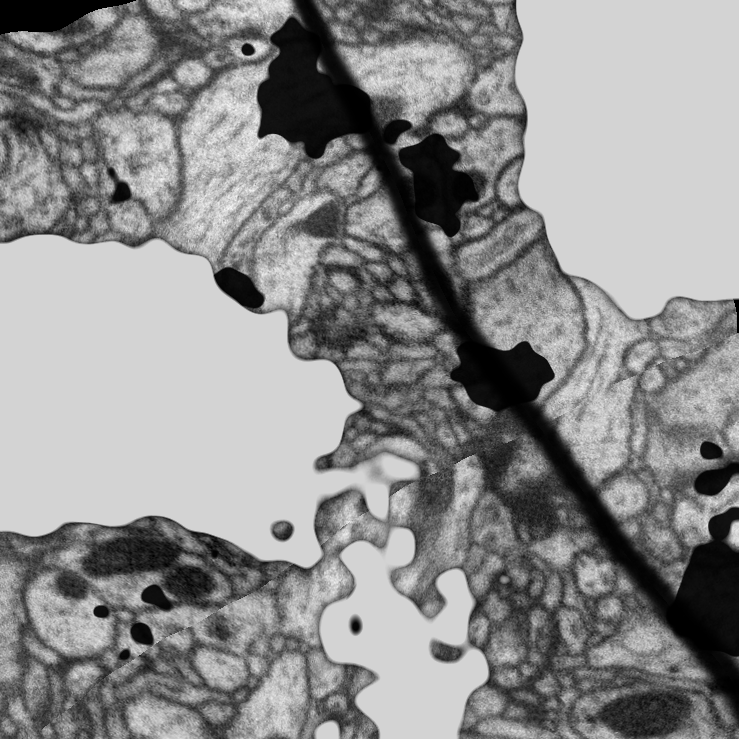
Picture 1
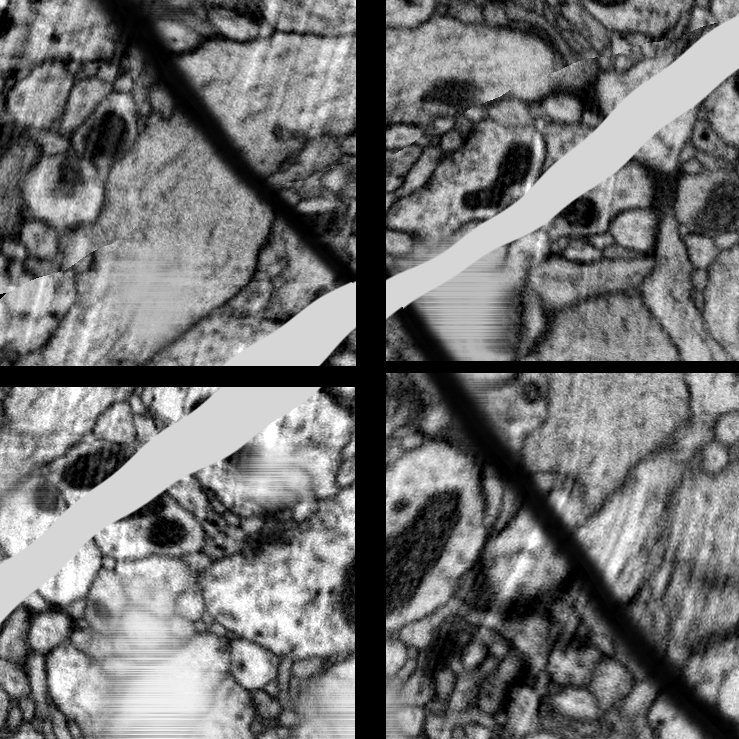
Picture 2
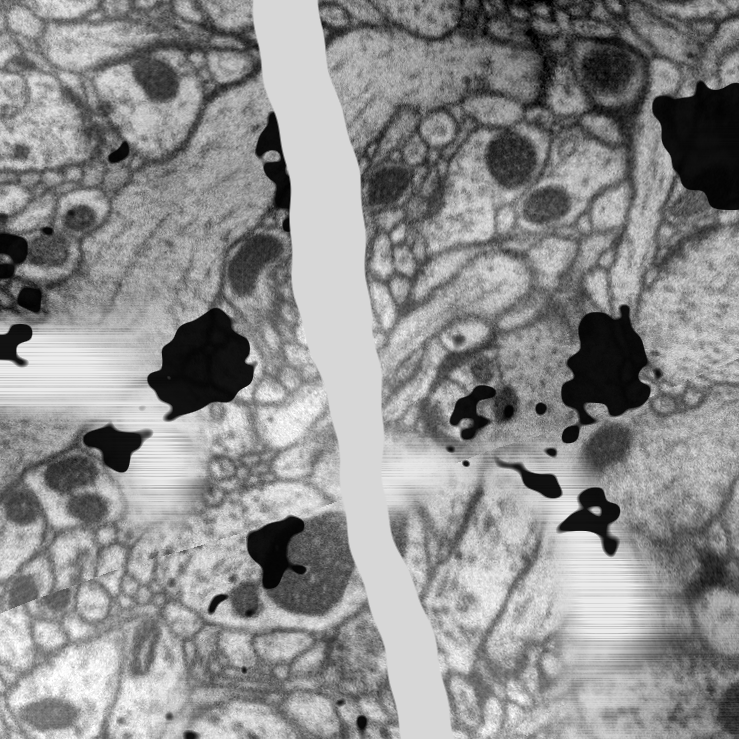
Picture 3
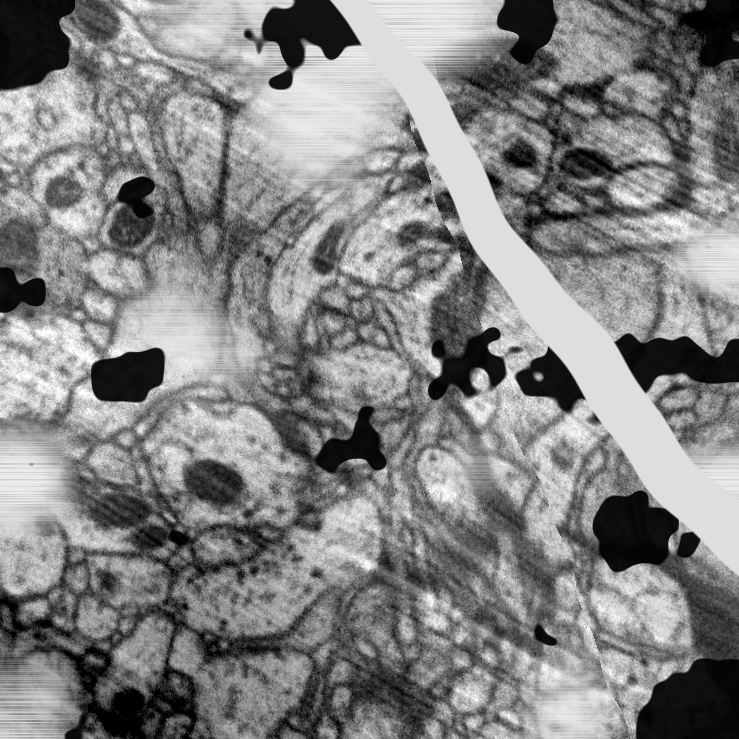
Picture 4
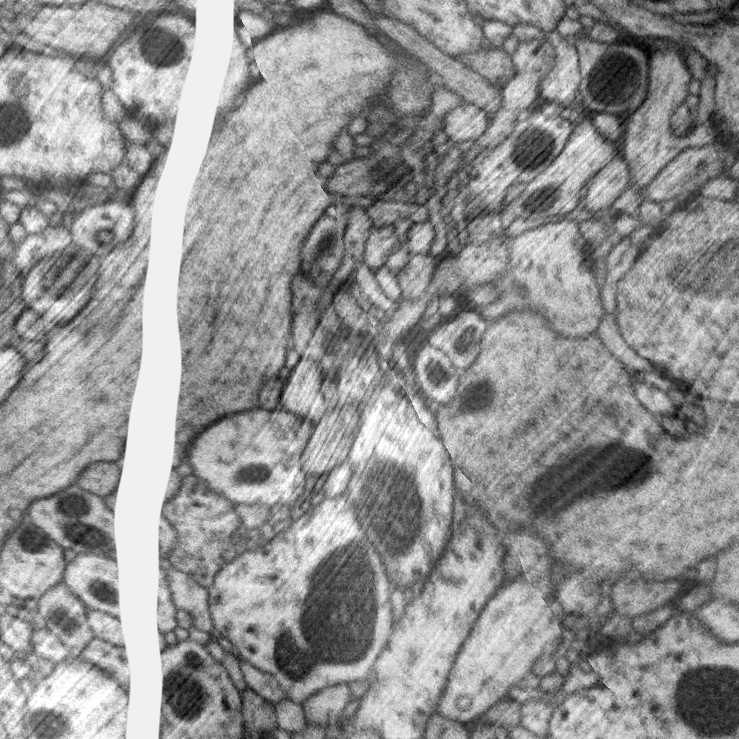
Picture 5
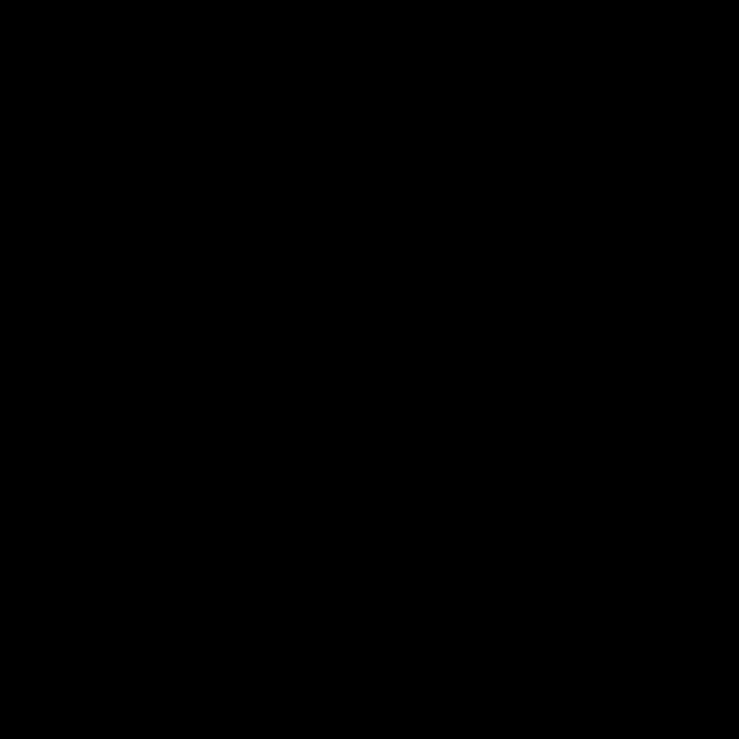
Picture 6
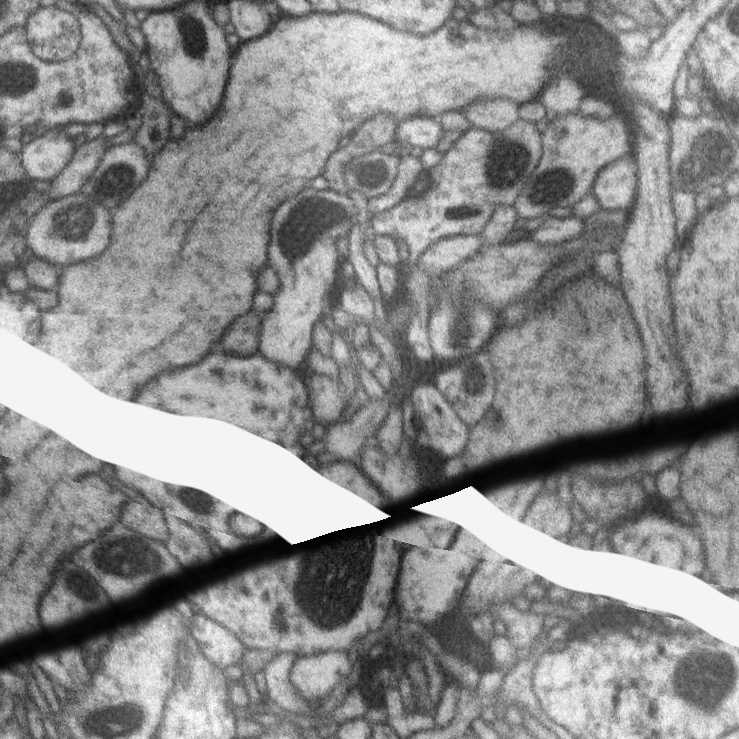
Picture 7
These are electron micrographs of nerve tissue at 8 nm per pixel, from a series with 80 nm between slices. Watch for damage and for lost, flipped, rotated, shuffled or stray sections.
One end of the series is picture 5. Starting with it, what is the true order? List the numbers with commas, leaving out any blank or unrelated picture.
5, 3, 7, 2, 1, 4

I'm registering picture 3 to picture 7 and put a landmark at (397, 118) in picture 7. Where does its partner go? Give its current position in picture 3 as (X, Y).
(416, 120)

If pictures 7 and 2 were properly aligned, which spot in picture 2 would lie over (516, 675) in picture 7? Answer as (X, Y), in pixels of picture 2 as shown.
(624, 701)

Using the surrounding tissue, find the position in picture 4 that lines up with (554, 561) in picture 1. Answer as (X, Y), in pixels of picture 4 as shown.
(432, 671)

